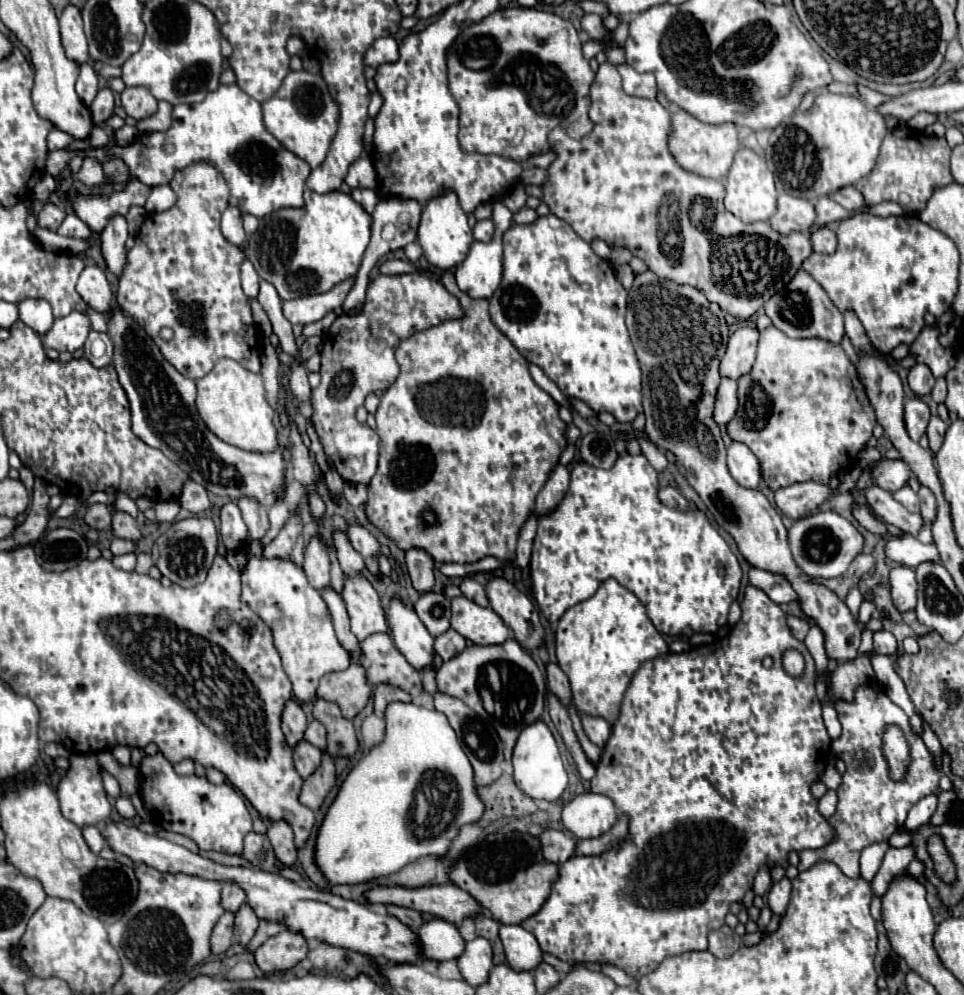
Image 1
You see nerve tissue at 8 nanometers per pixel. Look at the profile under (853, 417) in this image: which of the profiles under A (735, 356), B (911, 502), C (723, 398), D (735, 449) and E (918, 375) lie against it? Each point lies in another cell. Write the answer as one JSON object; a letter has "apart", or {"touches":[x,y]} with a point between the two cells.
{"A":{"touches":[755,356]},"B":"apart","C":{"touches":[738,403]},"D":{"touches":[752,453]},"E":"apart"}

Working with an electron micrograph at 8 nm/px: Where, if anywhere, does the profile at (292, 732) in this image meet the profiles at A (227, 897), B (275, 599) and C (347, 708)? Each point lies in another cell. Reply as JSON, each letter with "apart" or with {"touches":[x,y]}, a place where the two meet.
{"A":"apart","B":{"touches":[297,700]},"C":"apart"}

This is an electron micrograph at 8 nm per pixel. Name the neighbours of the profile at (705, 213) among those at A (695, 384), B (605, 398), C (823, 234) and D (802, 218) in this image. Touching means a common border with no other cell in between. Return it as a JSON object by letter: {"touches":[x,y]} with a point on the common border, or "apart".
{"A":{"touches":[688,285]},"B":{"touches":[571,226]},"C":{"touches":[811,243]},"D":{"touches":[783,233]}}

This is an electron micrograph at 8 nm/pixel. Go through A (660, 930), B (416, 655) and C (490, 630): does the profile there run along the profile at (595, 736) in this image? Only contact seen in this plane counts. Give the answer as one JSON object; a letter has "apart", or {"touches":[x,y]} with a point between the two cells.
{"A":{"touches":[609,736]},"B":"apart","C":"apart"}

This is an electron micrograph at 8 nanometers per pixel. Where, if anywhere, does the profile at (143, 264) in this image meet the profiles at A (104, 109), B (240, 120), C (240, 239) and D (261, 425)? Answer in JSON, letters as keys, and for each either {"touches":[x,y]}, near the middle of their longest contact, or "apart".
{"A":"apart","B":{"touches":[214,167]},"C":{"touches":[222,232]},"D":{"touches":[234,361]}}

